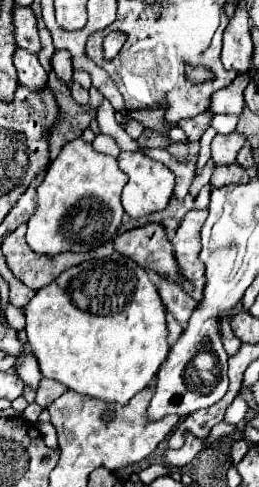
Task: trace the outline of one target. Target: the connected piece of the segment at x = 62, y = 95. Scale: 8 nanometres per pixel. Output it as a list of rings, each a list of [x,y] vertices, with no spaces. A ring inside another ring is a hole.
[[[51,71],[49,73],[49,87],[55,93],[57,105],[59,105],[59,119],[55,121],[55,129],[49,133],[49,141],[51,141],[51,161],[59,155],[59,151],[63,149],[65,143],[81,137],[81,133],[89,127],[89,123],[95,119],[95,109],[91,109],[89,105],[79,105],[75,103],[75,99],[71,97],[69,85],[65,85],[63,81],[57,79],[57,75]]]

